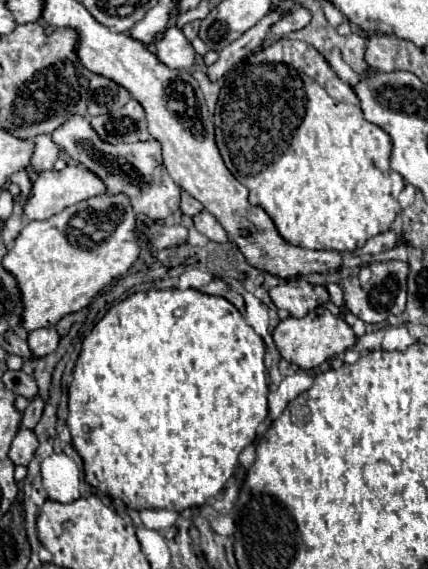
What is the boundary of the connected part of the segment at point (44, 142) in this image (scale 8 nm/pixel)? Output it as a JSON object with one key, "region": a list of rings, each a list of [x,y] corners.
{"region":[[[35,136],[35,146],[37,150],[33,152],[33,162],[31,162],[31,170],[43,172],[43,170],[53,170],[55,160],[59,158],[61,148],[53,142],[53,138],[47,136]]]}

